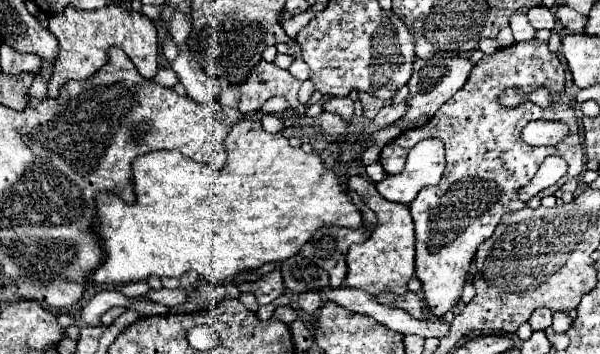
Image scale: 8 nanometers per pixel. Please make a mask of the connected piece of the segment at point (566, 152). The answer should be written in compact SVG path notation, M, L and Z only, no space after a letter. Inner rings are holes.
M531 40L517 42L507 48L483 56L467 84L451 96L437 114L423 126L415 130L405 130L395 142L381 150L381 166L387 174L397 174L403 170L409 150L425 138L439 138L445 144L447 166L443 178L437 186L427 186L409 204L415 222L417 236L417 256L415 256L415 278L421 282L423 300L433 316L443 318L459 300L463 286L467 282L469 266L481 242L485 242L505 212L515 212L525 206L539 208L541 198L551 196L563 186L565 180L575 178L583 172L583 148L577 132L577 110L565 96L565 70L557 54L549 52L547 42ZM507 88L519 88L531 94L537 88L547 88L551 92L551 106L541 108L531 100L525 100L519 108L503 108L499 104L499 94ZM531 120L555 120L569 126L569 136L555 146L529 146L521 138L523 126ZM547 156L563 158L569 168L567 174L555 184L541 190L529 202L521 202L517 190L529 184L539 166Z

